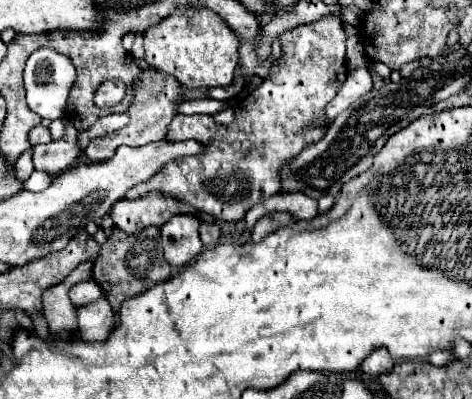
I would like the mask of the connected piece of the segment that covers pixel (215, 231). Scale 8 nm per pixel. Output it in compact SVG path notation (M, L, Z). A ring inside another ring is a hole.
M201 222L199 234L201 234L203 246L209 248L209 246L215 246L215 244L219 242L219 238L221 238L221 228L219 228L217 222L211 222L211 224L209 224L209 222Z

